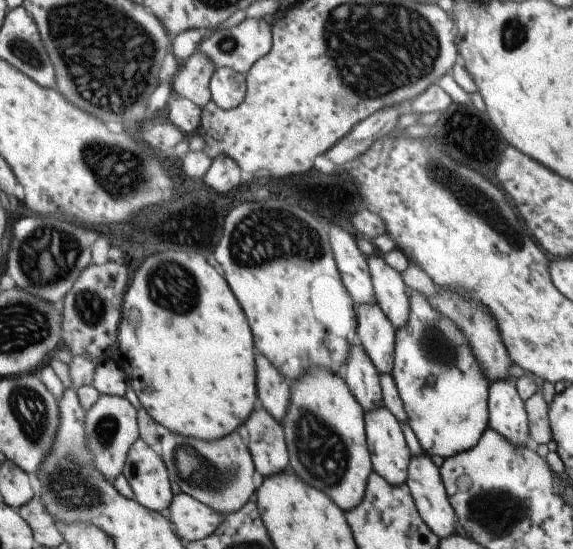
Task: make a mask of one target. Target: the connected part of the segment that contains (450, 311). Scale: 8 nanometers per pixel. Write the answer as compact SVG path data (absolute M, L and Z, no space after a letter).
M438 289L439 294L432 297L426 297L430 306L440 314L443 314L446 318L449 318L465 336L465 339L469 342L472 354L475 356L476 362L479 362L480 368L483 370L484 376L487 378L489 384L496 379L508 379L508 365L511 360L508 358L504 345L500 340L497 328L492 318L488 318L488 314L484 314L482 308L478 308L476 304L468 306L468 302L462 302L457 294Z

